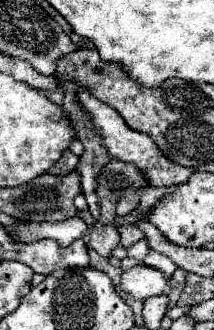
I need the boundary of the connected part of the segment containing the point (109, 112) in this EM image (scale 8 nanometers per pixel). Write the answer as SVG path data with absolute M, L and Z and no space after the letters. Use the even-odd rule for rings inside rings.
M79 92L79 102L81 106L85 108L85 112L91 116L93 124L95 124L95 130L97 134L101 134L103 138L103 146L109 150L109 156L115 160L123 160L123 162L133 162L137 168L141 168L145 172L145 176L149 178L149 184L151 186L171 186L171 184L181 184L181 182L187 182L191 178L191 174L195 172L193 168L185 168L185 166L179 166L175 162L171 162L169 158L165 158L161 154L161 150L157 148L157 144L153 142L153 138L149 138L147 134L141 134L141 132L135 132L131 130L125 120L121 118L121 114L117 114L111 106L103 104L101 100L93 98L89 92Z

